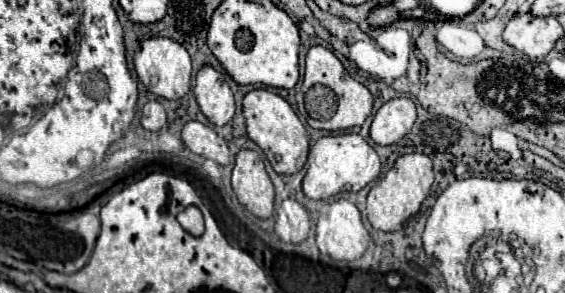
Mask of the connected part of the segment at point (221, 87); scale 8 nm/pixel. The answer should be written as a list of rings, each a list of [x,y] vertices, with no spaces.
[[[204,66],[196,74],[194,96],[202,114],[216,126],[224,126],[234,116],[234,94],[224,76],[212,66]]]

